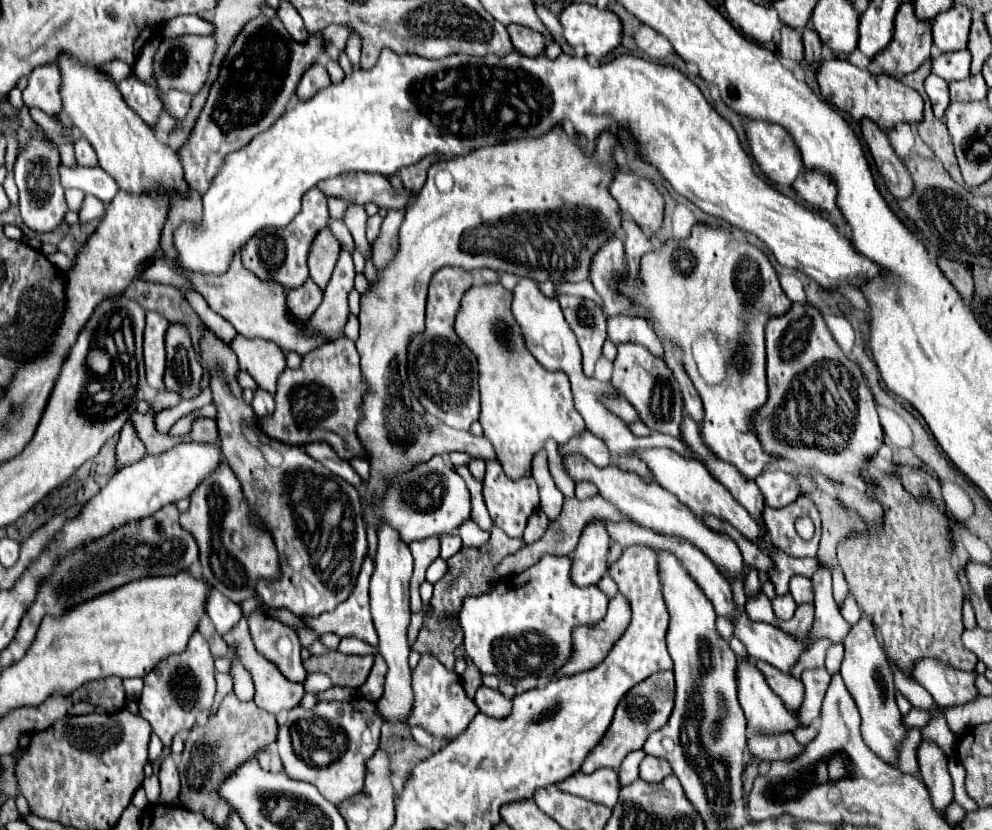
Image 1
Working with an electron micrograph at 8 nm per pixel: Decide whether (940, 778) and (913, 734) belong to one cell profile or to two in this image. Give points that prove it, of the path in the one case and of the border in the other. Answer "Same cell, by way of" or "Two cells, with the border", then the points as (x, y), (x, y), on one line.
Two cells, with the border (918, 775), (919, 765), (917, 760), (917, 748), (919, 748), (920, 746), (922, 737)

